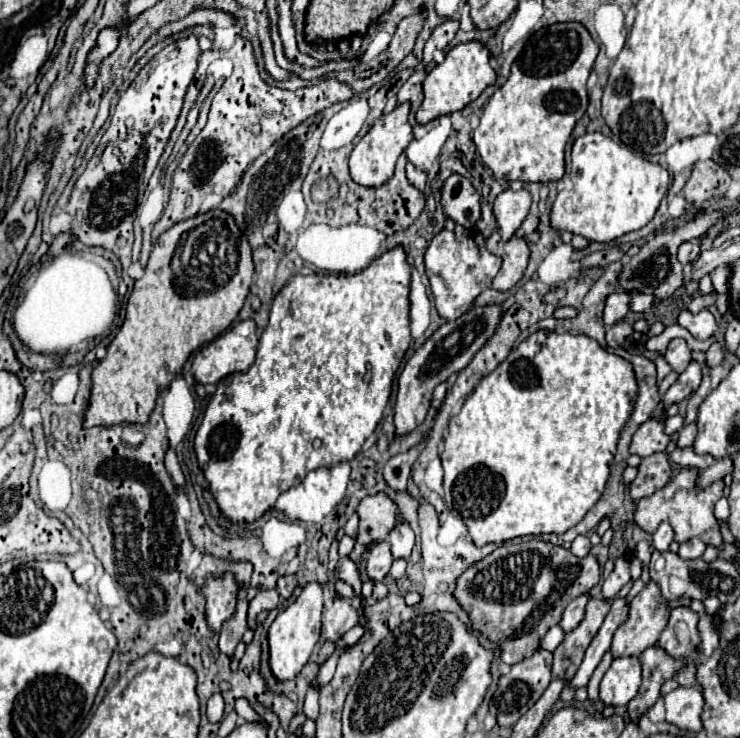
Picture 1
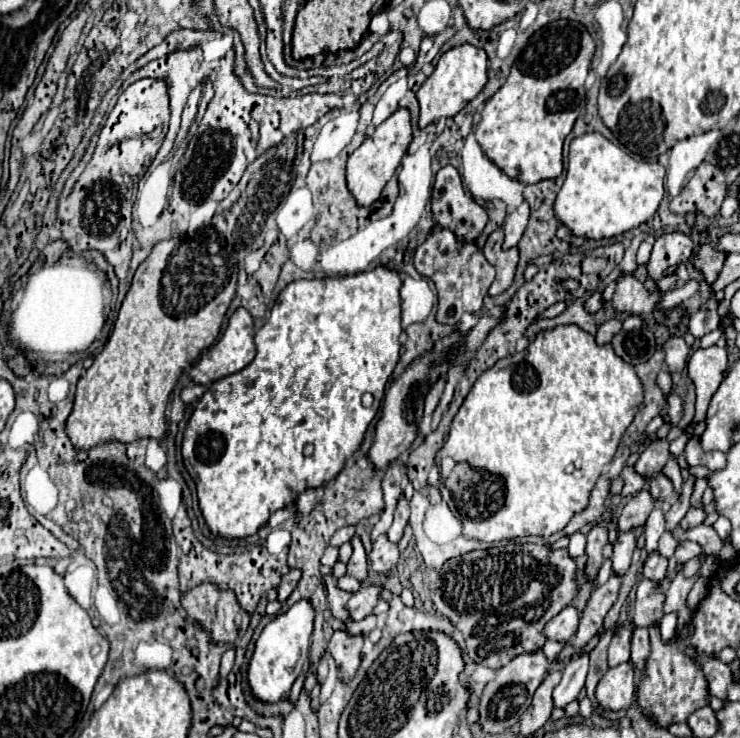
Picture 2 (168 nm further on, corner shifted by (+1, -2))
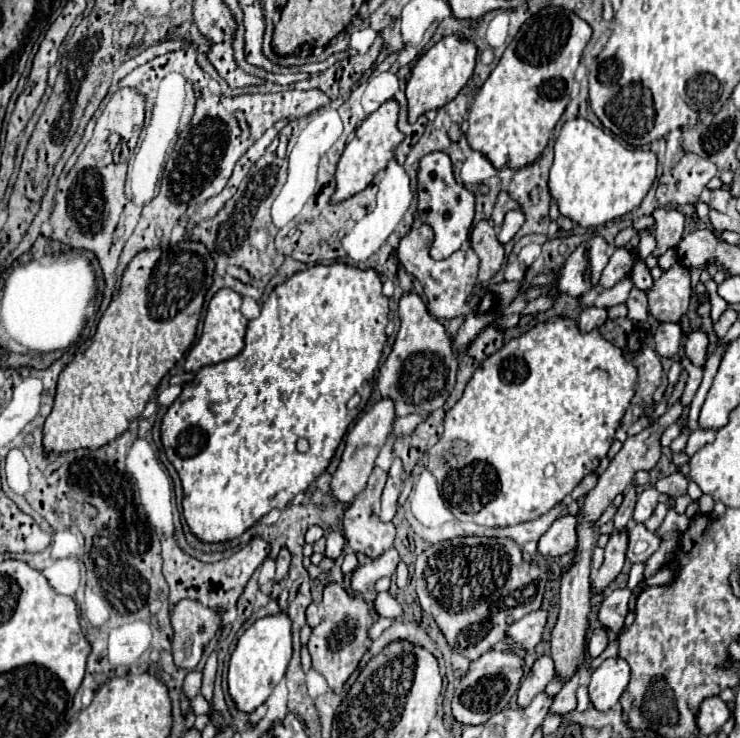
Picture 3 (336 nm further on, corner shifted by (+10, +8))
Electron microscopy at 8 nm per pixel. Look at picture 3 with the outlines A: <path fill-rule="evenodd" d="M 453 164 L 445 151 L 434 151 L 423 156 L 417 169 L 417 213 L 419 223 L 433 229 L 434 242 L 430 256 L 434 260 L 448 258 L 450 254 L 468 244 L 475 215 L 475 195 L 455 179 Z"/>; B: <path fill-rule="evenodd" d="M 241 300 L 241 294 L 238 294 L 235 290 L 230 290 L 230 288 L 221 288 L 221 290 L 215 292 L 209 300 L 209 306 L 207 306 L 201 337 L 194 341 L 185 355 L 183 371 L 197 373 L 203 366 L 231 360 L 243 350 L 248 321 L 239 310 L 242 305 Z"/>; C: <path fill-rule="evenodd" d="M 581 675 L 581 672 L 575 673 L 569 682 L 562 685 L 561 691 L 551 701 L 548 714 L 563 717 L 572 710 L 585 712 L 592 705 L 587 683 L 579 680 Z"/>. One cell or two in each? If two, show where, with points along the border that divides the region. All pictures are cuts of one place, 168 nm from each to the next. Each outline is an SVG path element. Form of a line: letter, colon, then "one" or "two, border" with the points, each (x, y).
A: one
B: one
C: two, border (582, 682), (574, 692), (576, 703), (574, 707), (576, 709)

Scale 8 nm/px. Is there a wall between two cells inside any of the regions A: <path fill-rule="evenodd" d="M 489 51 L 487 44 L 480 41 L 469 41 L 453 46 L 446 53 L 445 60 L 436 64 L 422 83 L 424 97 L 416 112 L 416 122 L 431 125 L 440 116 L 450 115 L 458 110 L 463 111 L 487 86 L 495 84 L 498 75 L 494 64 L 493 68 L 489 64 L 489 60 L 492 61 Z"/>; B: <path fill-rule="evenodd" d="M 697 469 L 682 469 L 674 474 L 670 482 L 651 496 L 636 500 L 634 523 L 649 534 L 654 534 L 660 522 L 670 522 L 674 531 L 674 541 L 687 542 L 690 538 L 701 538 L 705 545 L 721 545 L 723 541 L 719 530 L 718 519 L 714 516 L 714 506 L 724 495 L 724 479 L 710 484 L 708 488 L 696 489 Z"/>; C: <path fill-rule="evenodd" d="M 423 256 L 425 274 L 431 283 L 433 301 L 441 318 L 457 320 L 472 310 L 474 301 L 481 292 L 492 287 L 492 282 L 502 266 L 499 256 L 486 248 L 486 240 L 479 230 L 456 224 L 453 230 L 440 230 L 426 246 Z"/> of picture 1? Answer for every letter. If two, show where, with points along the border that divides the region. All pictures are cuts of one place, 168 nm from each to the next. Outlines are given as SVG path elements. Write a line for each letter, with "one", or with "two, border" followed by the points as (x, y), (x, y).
A: one
B: one
C: one

